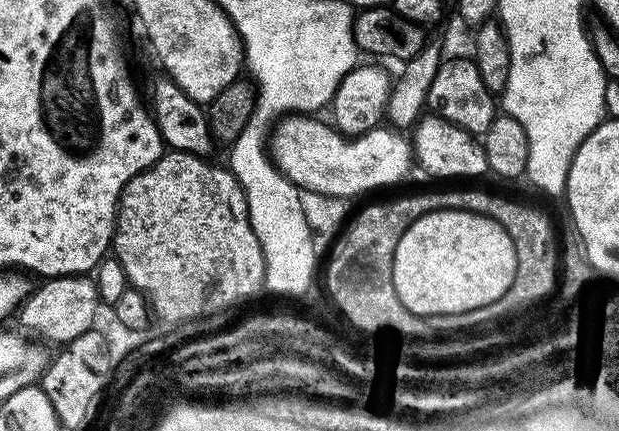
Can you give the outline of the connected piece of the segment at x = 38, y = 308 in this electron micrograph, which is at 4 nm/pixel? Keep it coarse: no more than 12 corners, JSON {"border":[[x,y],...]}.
{"border":[[87,275],[48,278],[17,313],[64,345],[94,328]]}

